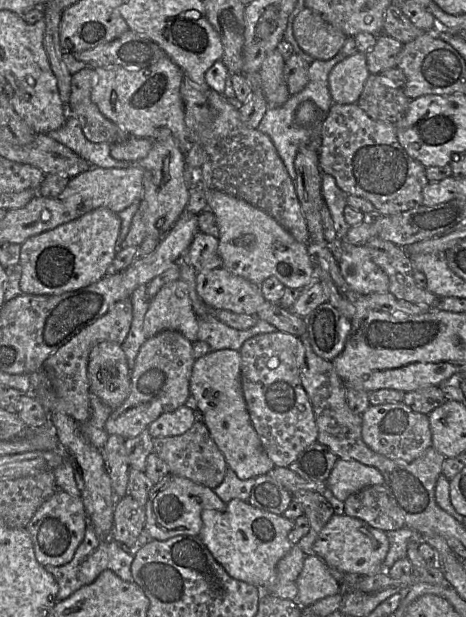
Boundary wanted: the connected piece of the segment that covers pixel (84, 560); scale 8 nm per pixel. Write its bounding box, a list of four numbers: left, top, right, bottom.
[44,522,134,601]

